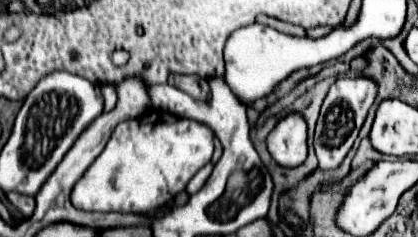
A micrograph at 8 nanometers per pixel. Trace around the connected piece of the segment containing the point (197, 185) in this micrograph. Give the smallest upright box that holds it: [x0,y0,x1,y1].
[187,163,213,193]

